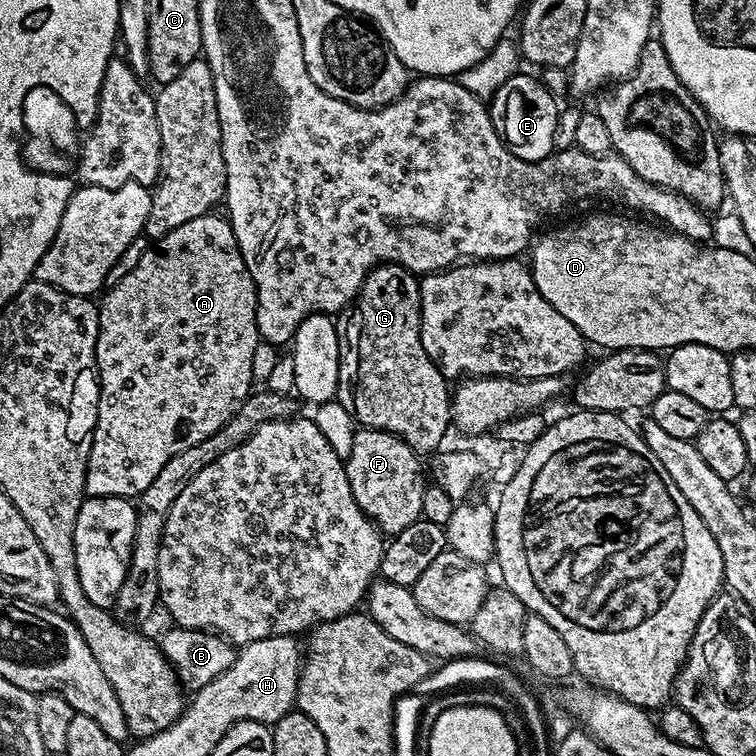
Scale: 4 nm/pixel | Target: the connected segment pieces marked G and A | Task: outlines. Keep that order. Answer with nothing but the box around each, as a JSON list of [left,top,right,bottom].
[[336,264,452,454],[84,215,262,498]]

